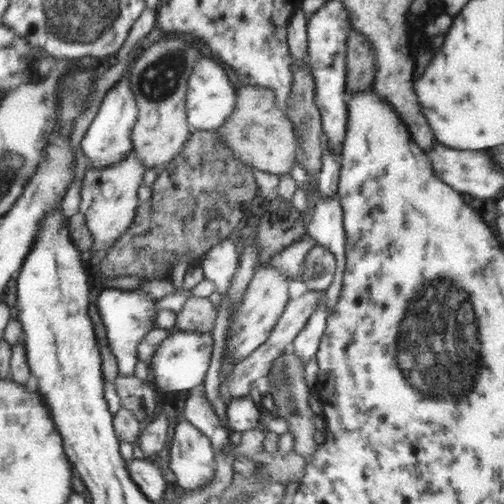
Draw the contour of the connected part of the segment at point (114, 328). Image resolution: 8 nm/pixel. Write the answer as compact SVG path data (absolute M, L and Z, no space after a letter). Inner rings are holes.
M105 288L97 298L97 309L106 329L106 336L111 352L118 360L118 370L121 376L133 376L139 364L137 345L147 338L149 331L153 330L158 318L157 300L143 294L141 290L121 290Z

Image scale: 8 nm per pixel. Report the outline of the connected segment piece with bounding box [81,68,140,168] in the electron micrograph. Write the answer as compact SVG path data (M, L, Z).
M130 68L122 74L122 78L107 92L96 117L82 138L82 151L90 162L91 168L104 168L124 162L134 150L132 144L133 129L140 117L140 107L132 92Z

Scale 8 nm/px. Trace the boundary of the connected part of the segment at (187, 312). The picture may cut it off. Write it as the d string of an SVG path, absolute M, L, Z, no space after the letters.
M192 295L177 313L175 328L194 333L209 333L217 322L217 307L209 298Z

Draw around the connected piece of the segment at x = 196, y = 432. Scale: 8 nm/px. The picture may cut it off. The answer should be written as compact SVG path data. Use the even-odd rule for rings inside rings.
M188 419L179 420L175 426L170 447L169 467L176 476L178 487L196 489L215 480L215 455L211 440Z

